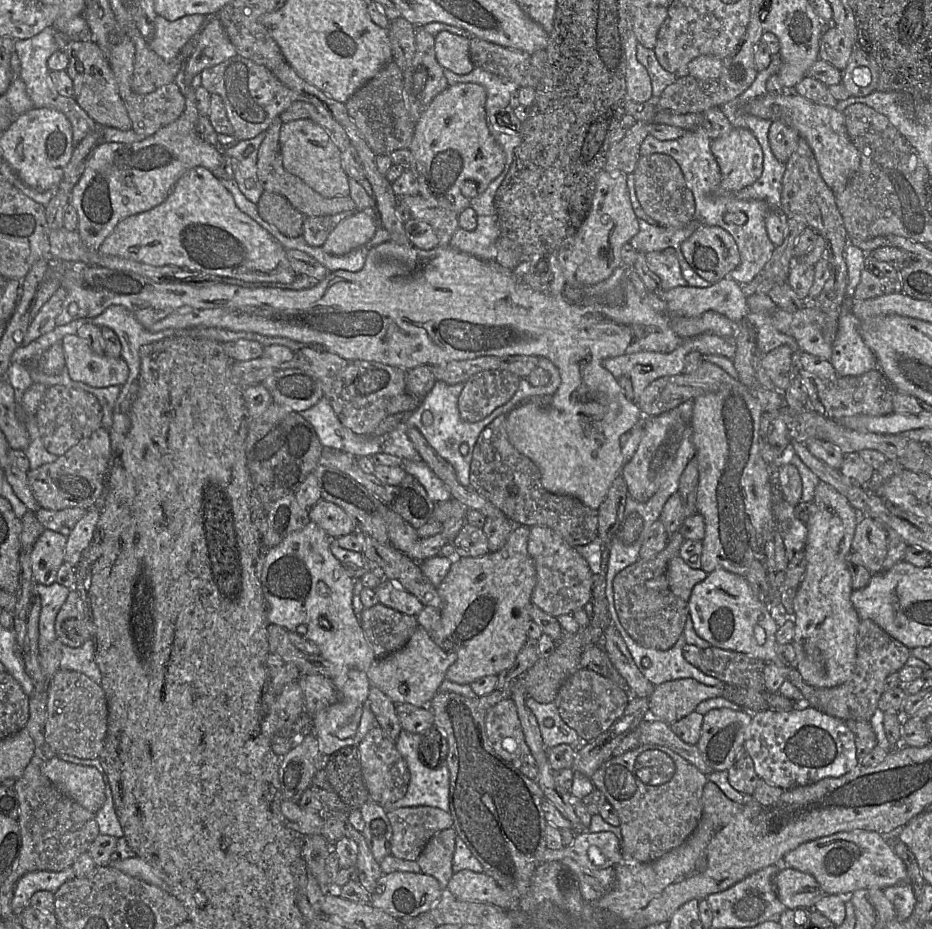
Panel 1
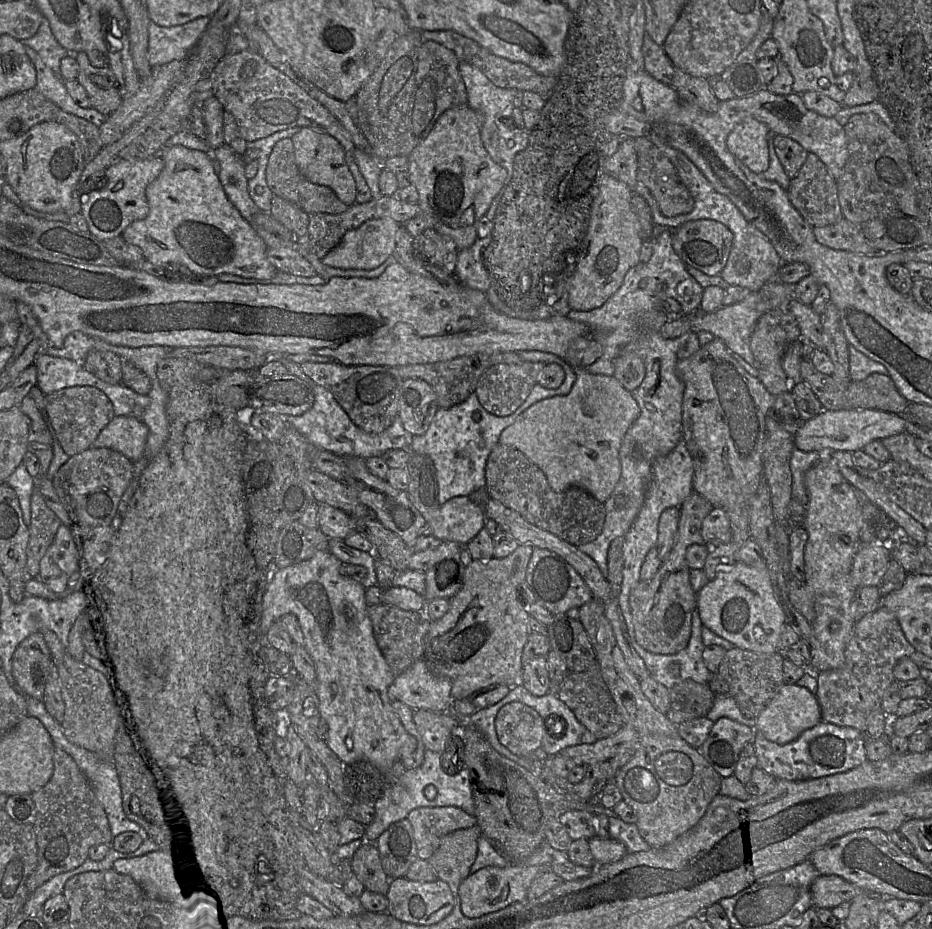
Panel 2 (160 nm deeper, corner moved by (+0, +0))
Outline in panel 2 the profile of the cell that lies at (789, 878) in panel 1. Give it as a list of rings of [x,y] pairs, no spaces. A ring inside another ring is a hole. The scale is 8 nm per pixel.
[[[821,875],[816,878],[810,887],[812,908],[832,909],[842,903],[850,903],[858,896],[869,896],[879,900],[884,899],[879,894],[872,894],[858,886],[832,875]]]

